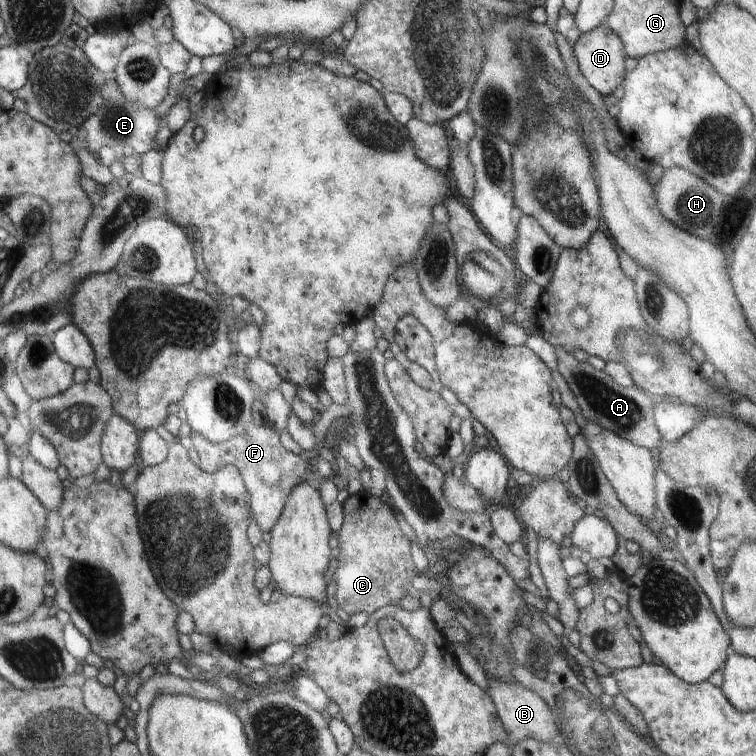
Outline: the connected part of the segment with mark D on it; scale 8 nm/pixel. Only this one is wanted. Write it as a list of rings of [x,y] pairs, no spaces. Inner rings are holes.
[[[608,26],[580,35],[573,51],[580,70],[604,97],[622,84],[624,78],[624,49],[622,39]]]

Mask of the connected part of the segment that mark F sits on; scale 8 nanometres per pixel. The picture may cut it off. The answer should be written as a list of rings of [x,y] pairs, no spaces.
[[[267,420],[264,426],[251,426],[247,432],[224,443],[213,443],[207,438],[192,432],[195,450],[198,452],[200,461],[198,465],[204,466],[208,472],[216,472],[218,468],[226,464],[234,465],[243,475],[248,494],[251,495],[251,514],[260,530],[271,532],[284,514],[285,506],[288,506],[292,492],[307,478],[312,476],[311,465],[313,462],[302,455],[286,452],[278,440],[278,433],[270,428],[271,423]]]

